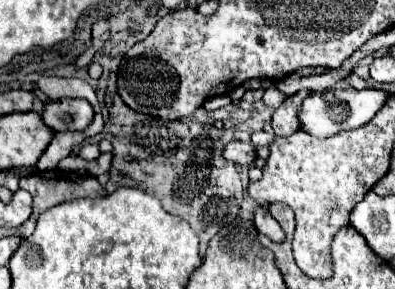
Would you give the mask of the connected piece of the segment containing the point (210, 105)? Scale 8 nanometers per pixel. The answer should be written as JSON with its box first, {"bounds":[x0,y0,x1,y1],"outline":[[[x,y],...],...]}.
{"bounds":[203,95,232,111],"outline":[[[221,95],[209,98],[203,103],[203,107],[208,111],[213,111],[230,103],[232,103],[232,100],[228,95]]]}

